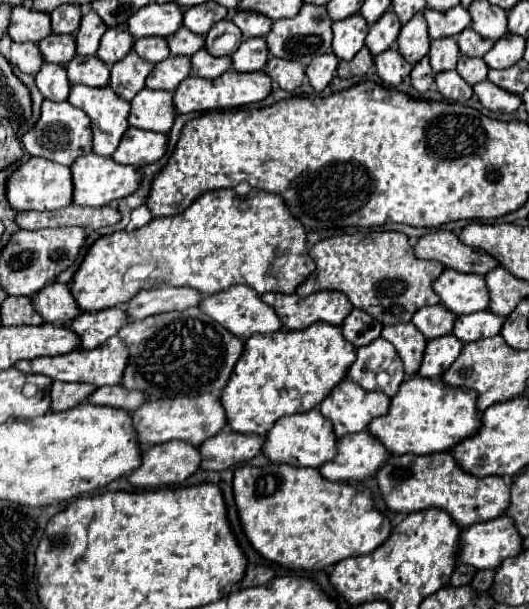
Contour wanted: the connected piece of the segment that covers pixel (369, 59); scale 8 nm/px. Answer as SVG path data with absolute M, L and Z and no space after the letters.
M361 48L353 60L349 62L339 62L339 68L337 68L337 74L341 78L351 78L351 76L363 76L373 64L373 56L367 48Z

